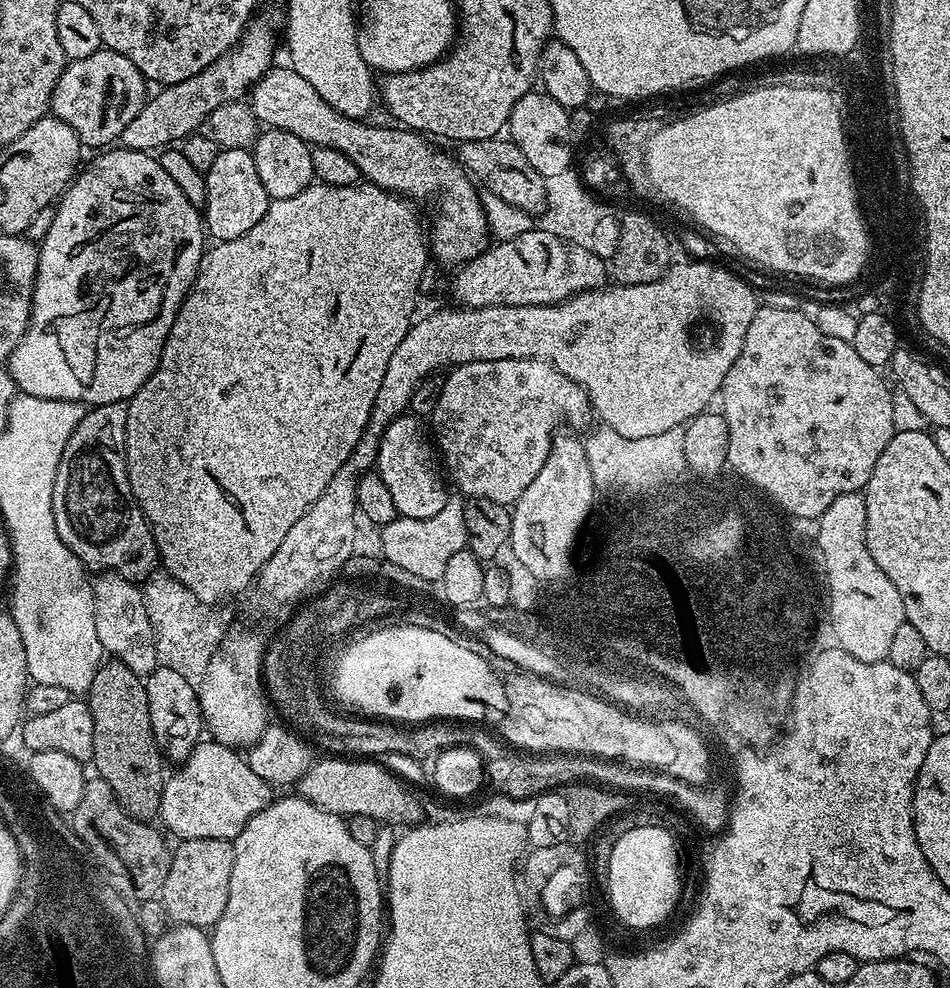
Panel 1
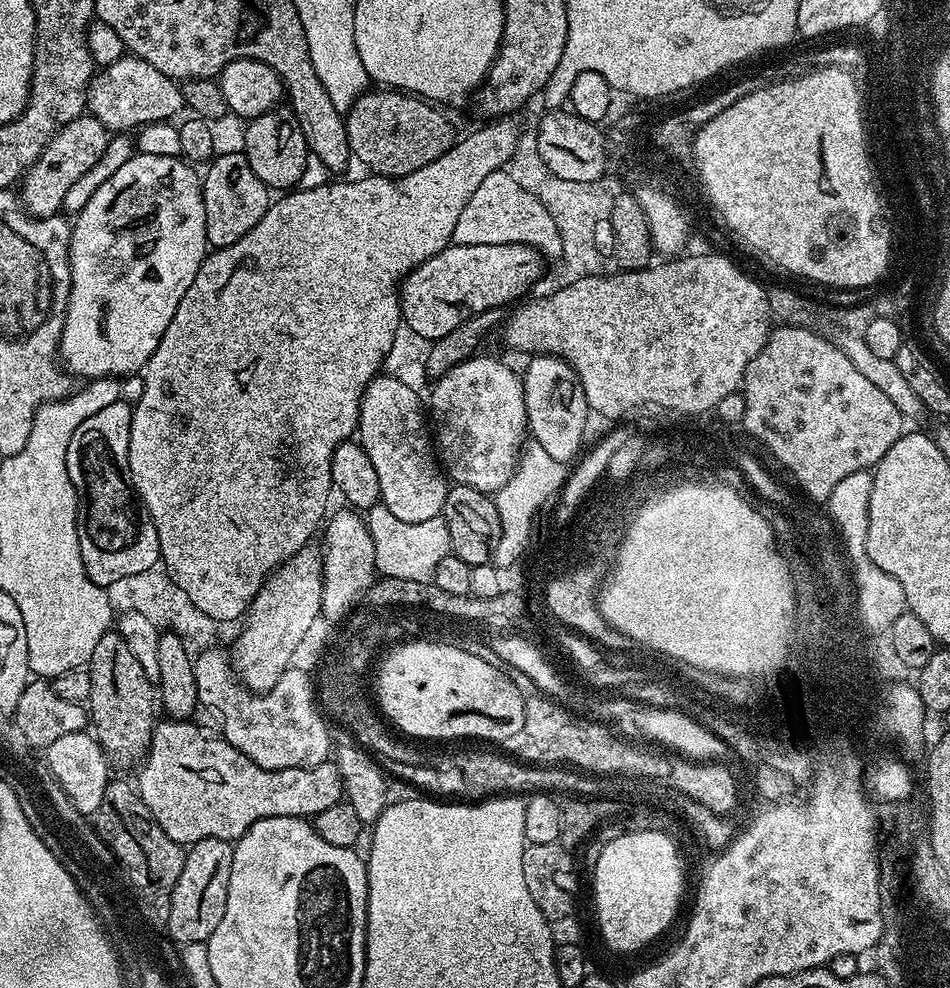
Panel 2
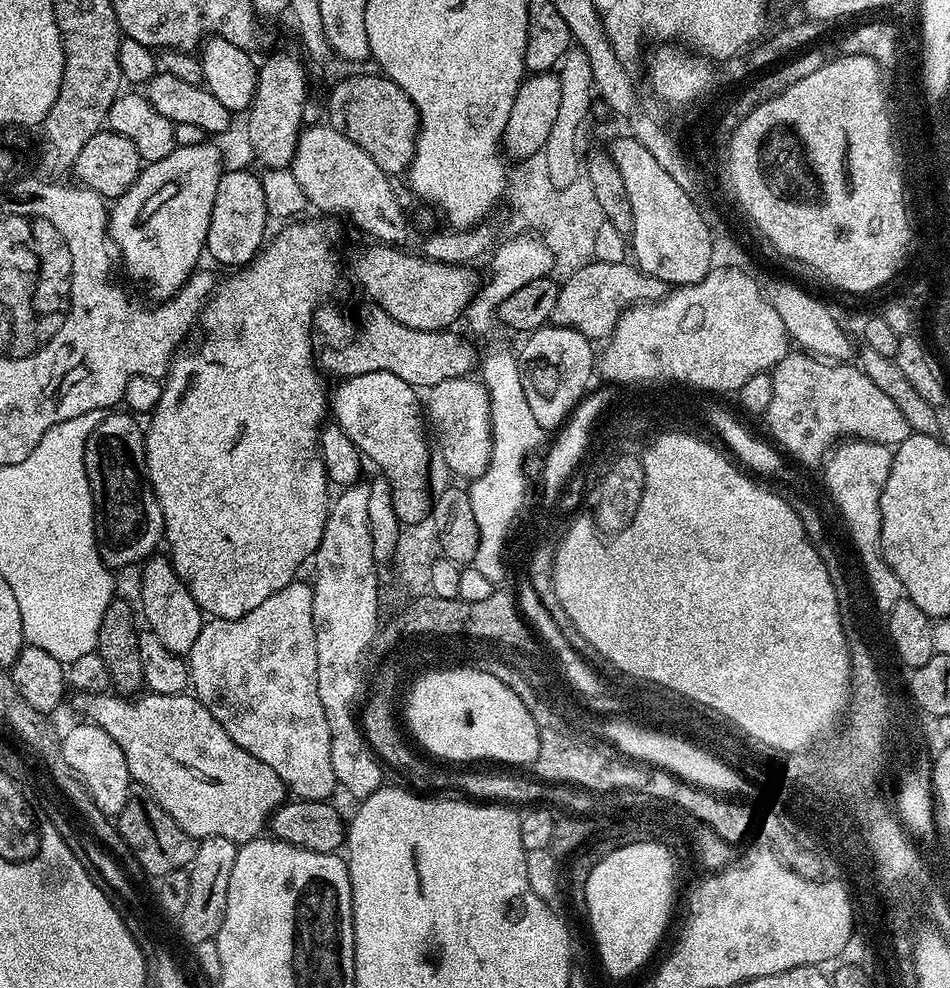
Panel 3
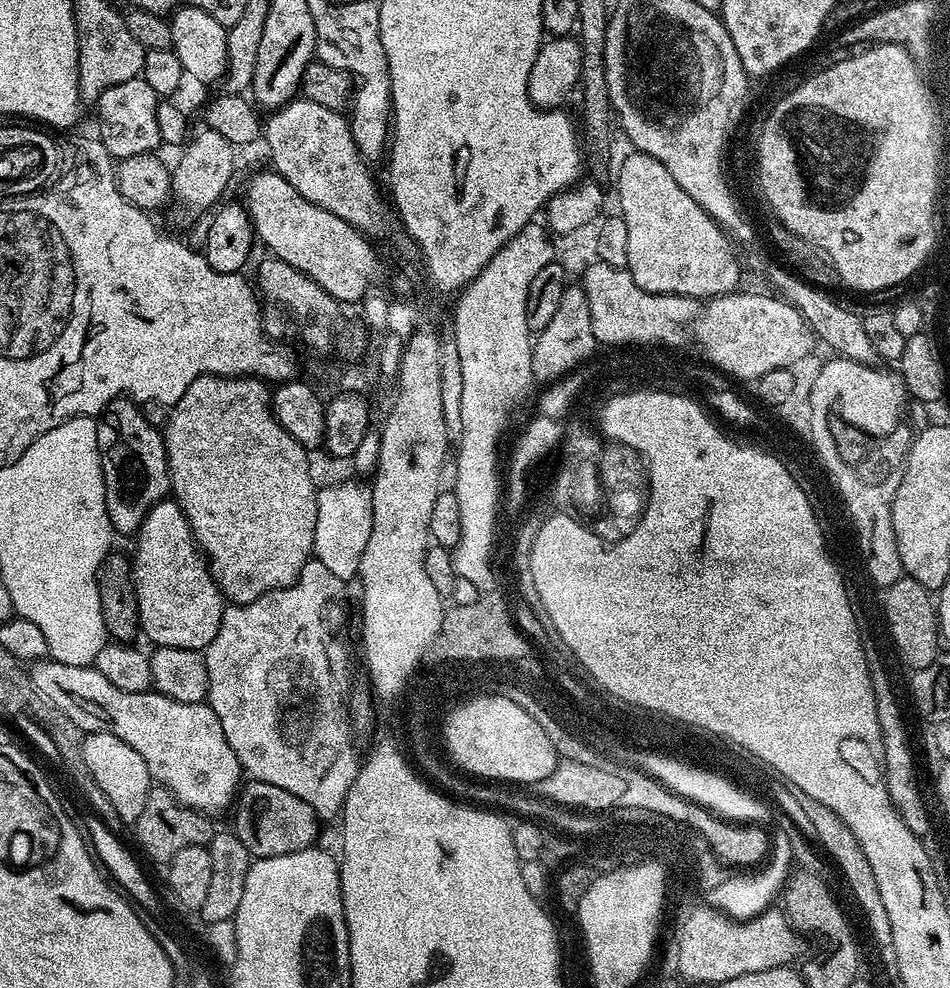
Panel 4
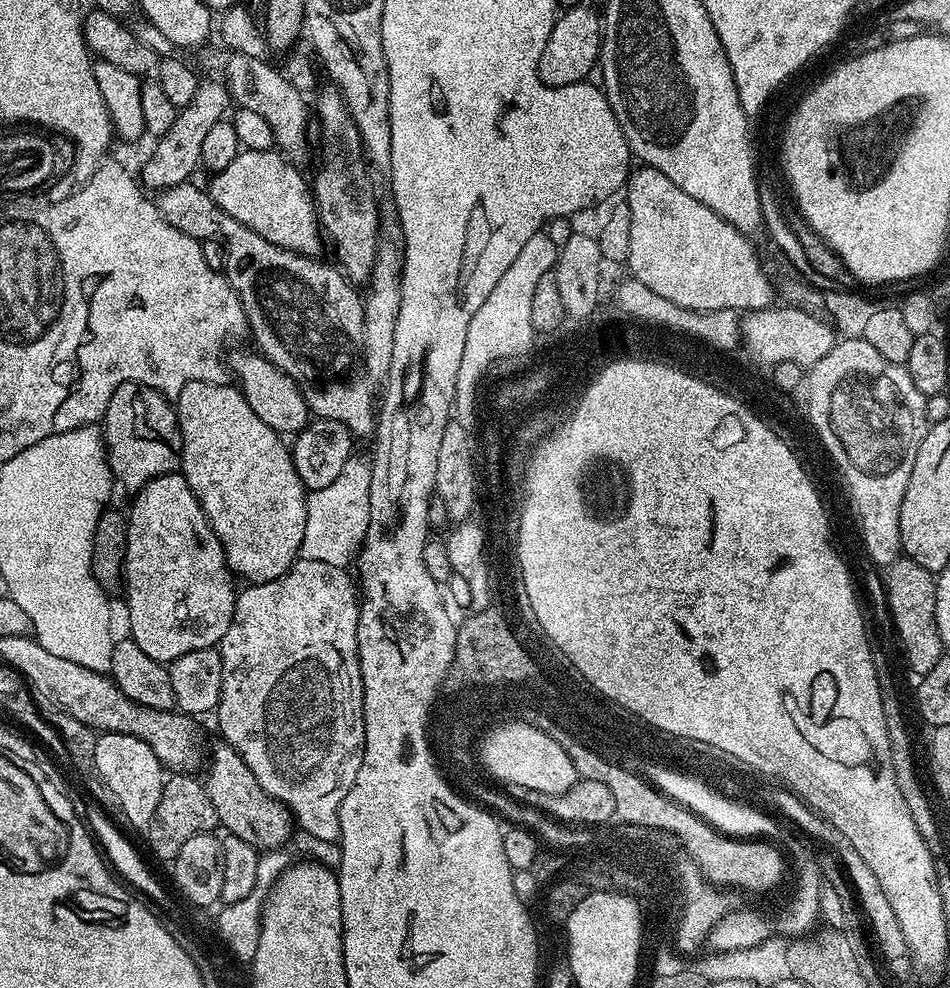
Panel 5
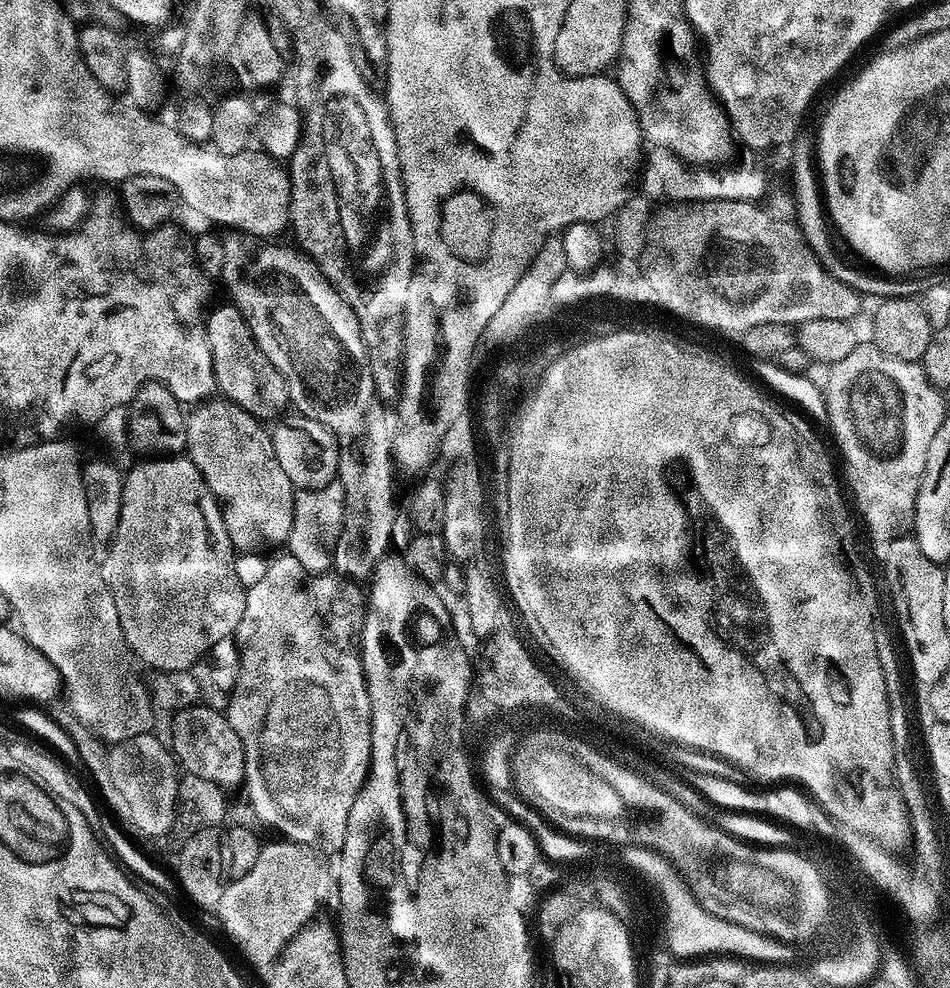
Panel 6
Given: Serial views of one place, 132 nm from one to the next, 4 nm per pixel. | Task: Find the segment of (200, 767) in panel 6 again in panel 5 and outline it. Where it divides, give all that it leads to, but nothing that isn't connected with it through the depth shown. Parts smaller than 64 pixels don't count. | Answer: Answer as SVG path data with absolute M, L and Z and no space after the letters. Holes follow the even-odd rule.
M227 742L211 745L210 759L207 761L208 777L203 777L204 789L210 794L210 802L214 802L214 810L220 819L220 828L227 835L242 838L242 842L250 842L258 850L280 850L292 836L294 821L292 811L278 798L266 794L260 783L254 778L250 766L231 748Z

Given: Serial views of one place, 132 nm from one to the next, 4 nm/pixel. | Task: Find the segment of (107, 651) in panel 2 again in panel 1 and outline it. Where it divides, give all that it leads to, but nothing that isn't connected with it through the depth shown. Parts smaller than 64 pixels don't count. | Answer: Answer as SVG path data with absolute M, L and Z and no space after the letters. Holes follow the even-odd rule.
M105 659L94 674L94 682L90 682L86 703L94 722L94 754L91 763L96 764L95 775L107 782L110 790L114 790L117 802L135 820L155 821L160 815L162 790L166 779L166 760L161 753L160 744L154 738L154 726L150 726L150 702L146 698L144 680L122 661Z

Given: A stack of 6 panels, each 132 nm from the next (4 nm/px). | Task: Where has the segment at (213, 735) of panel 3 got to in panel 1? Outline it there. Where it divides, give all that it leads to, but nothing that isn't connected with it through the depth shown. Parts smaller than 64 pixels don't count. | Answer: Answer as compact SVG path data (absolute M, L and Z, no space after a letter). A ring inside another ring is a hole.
M199 743L177 768L180 769L173 776L171 773L164 781L159 819L164 820L163 827L169 833L172 831L177 836L175 839L180 842L198 838L235 841L237 834L246 826L246 822L250 822L254 814L261 812L274 799L273 785L262 782L262 778L258 778L258 774L250 770L247 759L237 749L228 748L225 744ZM368 758L317 759L300 779L299 795L330 814L347 818L365 816L381 825L415 826L421 823L420 804L407 792L409 789L382 763Z

